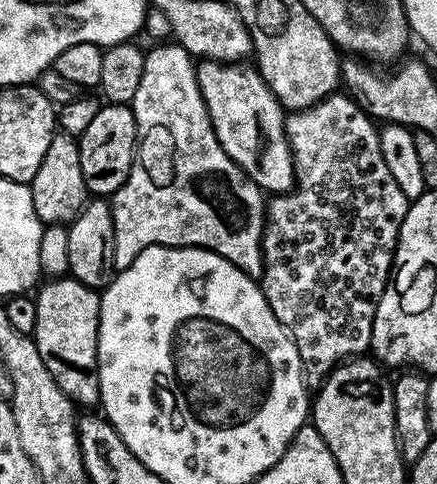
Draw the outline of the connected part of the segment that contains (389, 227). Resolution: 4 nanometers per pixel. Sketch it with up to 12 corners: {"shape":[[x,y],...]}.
{"shape":[[336,91],[283,119],[261,288],[308,390],[366,354],[409,199]]}

